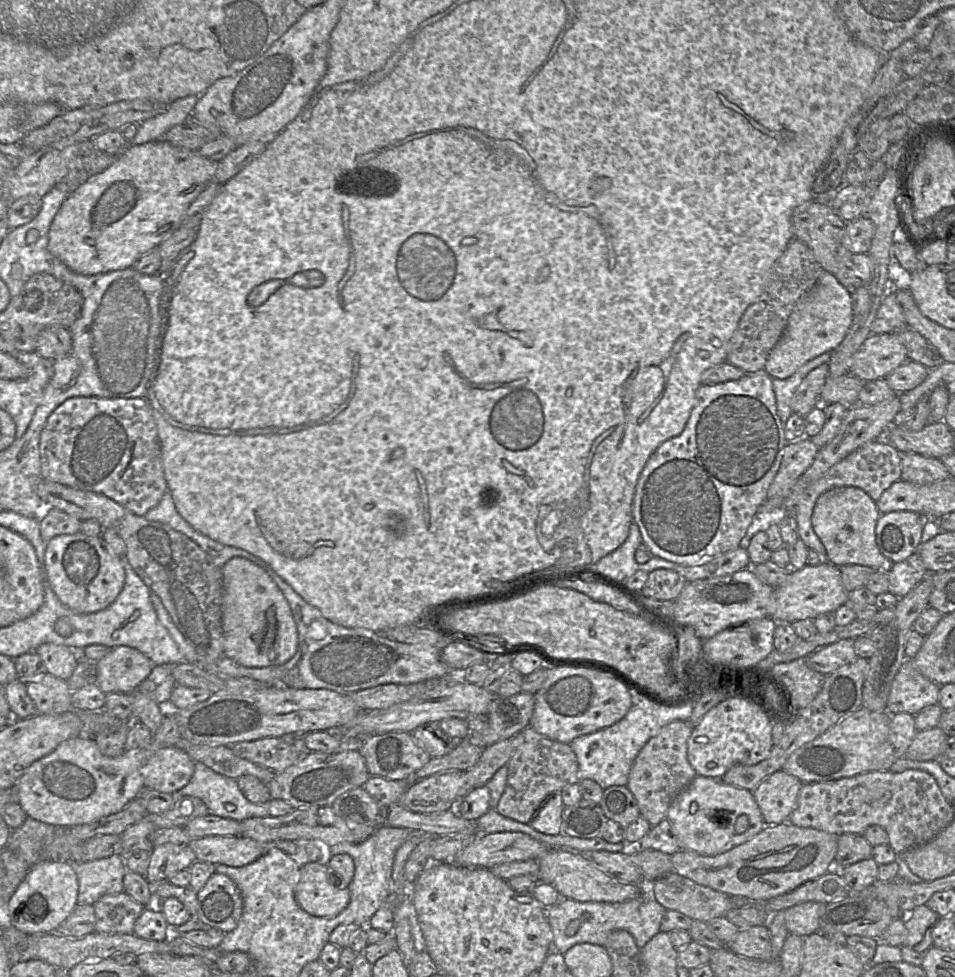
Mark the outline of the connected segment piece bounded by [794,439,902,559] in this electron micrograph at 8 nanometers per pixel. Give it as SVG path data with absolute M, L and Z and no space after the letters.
M884 439L869 442L862 447L858 448L843 460L832 466L821 478L813 482L794 500L794 516L797 520L799 538L805 543L808 549L824 555L826 559L826 550L814 532L811 522L813 508L820 495L824 492L838 487L857 487L865 491L875 502L880 499L883 492L887 490L893 483L900 480L902 473L902 454L889 442Z

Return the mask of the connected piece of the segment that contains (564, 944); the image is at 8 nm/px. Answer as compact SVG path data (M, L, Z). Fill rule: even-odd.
M641 882L640 887L641 896L625 902L579 902L562 898L552 907L546 908L553 934L554 950L564 954L579 943L604 946L609 933L614 930L628 931L634 937L638 948L643 948L654 935L660 932L660 924L667 910L657 902L652 890L652 883ZM573 920L579 920L580 925L574 935L568 935L566 928Z

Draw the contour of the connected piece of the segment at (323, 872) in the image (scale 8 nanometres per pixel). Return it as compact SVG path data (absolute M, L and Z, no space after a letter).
M307 862L300 867L295 899L310 915L334 917L349 904L350 891L348 888L339 889L331 883L327 865Z

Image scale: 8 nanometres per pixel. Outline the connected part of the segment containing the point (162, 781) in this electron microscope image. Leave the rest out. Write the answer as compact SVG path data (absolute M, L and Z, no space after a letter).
M176 746L156 751L142 768L144 786L164 793L174 793L191 780L195 761Z

